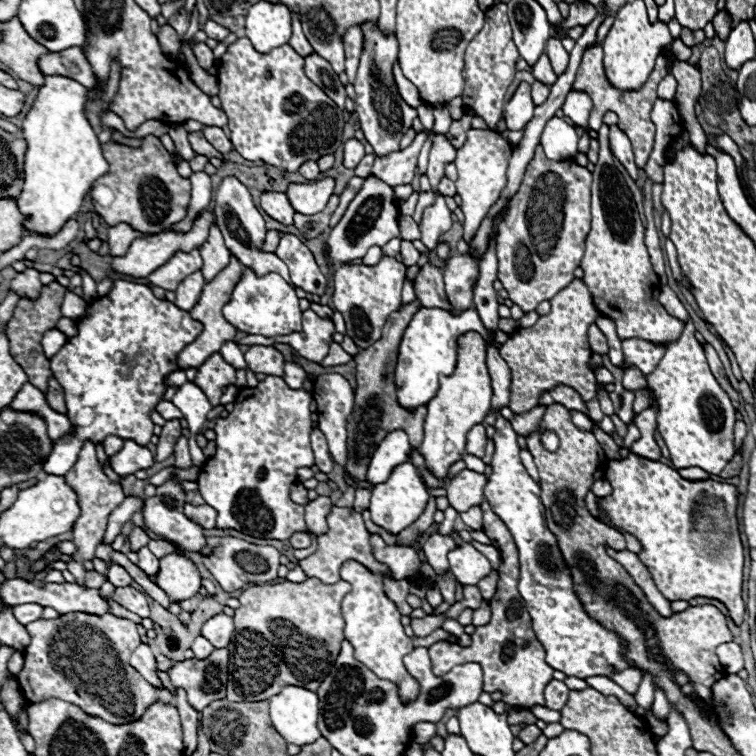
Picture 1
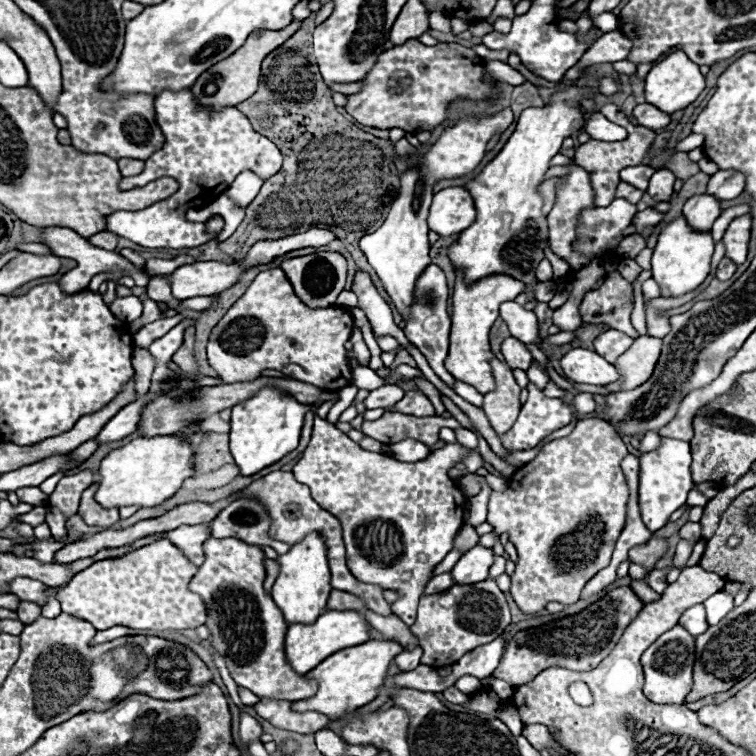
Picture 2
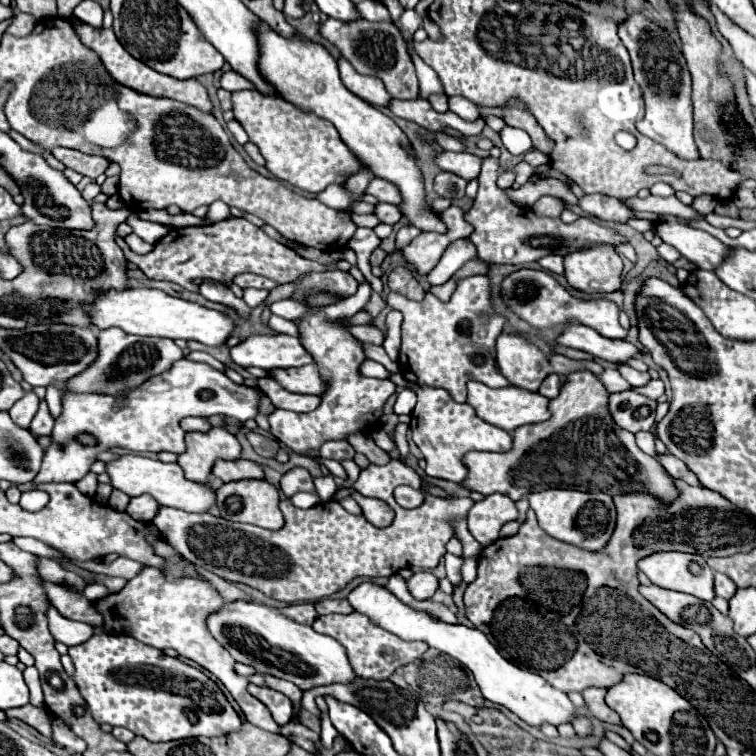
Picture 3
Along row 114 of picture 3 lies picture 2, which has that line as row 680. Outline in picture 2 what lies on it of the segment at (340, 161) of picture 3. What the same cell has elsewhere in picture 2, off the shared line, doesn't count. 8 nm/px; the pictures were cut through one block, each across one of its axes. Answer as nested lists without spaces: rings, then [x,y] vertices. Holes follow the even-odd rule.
[[[210,538],[204,542],[204,552],[206,562],[198,568],[198,574],[188,588],[204,598],[208,608],[206,626],[212,632],[212,646],[226,660],[236,684],[270,700],[298,702],[312,698],[318,690],[318,682],[296,674],[288,664],[284,650],[288,624],[262,588],[266,578],[262,564],[266,558],[264,552],[258,546],[248,546],[236,538]]]

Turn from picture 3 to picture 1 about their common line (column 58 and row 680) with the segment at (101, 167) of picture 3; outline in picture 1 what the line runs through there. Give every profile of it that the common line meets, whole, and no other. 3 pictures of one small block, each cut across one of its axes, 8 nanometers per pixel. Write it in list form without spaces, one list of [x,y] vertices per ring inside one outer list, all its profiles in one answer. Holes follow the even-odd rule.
[[[142,644],[140,648],[136,648],[134,654],[130,656],[130,662],[132,662],[132,666],[134,666],[148,682],[152,682],[152,686],[164,688],[162,682],[160,682],[160,678],[158,678],[158,674],[156,674],[156,658],[154,658],[152,648],[150,648],[148,644]]]

